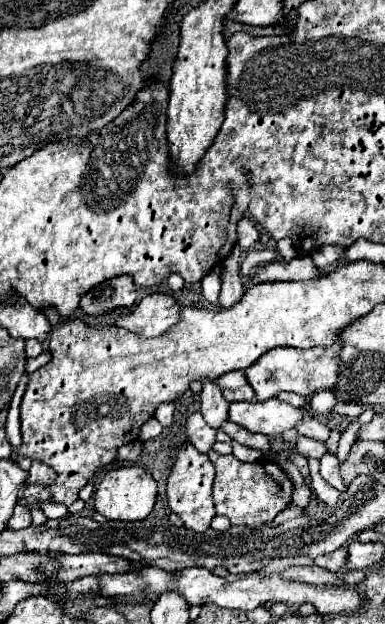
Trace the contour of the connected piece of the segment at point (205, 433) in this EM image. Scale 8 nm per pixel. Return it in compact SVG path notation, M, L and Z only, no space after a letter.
M195 412L195 414L191 414L191 416L187 418L185 428L187 428L187 438L193 442L193 446L195 446L199 452L207 454L207 452L213 448L213 444L215 444L215 432L217 432L217 430L213 430L213 428L201 418L199 412Z

